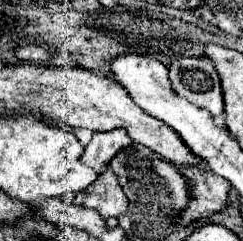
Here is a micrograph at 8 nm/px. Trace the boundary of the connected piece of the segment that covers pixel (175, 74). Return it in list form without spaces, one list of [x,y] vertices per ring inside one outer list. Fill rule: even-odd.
[[[180,58],[174,60],[168,68],[170,74],[170,84],[174,86],[176,94],[186,98],[198,108],[208,110],[212,116],[224,114],[224,98],[222,98],[222,88],[220,88],[220,78],[218,72],[214,70],[214,64],[208,58]]]

